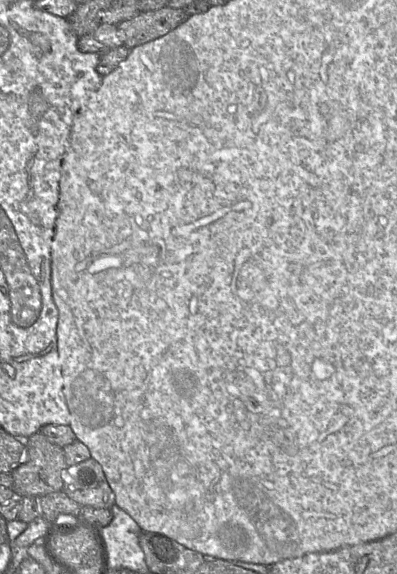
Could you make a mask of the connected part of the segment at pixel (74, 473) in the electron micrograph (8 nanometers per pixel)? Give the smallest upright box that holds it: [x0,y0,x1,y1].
[63,457,116,509]

